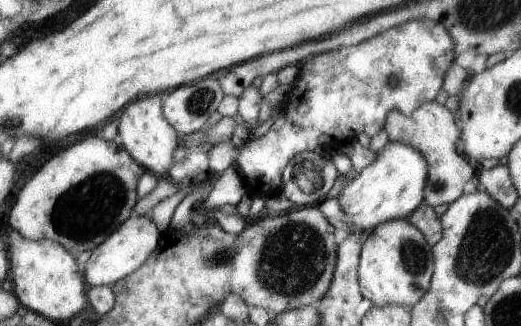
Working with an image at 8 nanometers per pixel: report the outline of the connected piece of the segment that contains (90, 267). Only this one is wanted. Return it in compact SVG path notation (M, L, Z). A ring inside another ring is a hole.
M145 216L130 217L124 221L104 242L95 249L84 266L85 282L88 286L113 285L117 280L134 272L155 250L163 232Z

